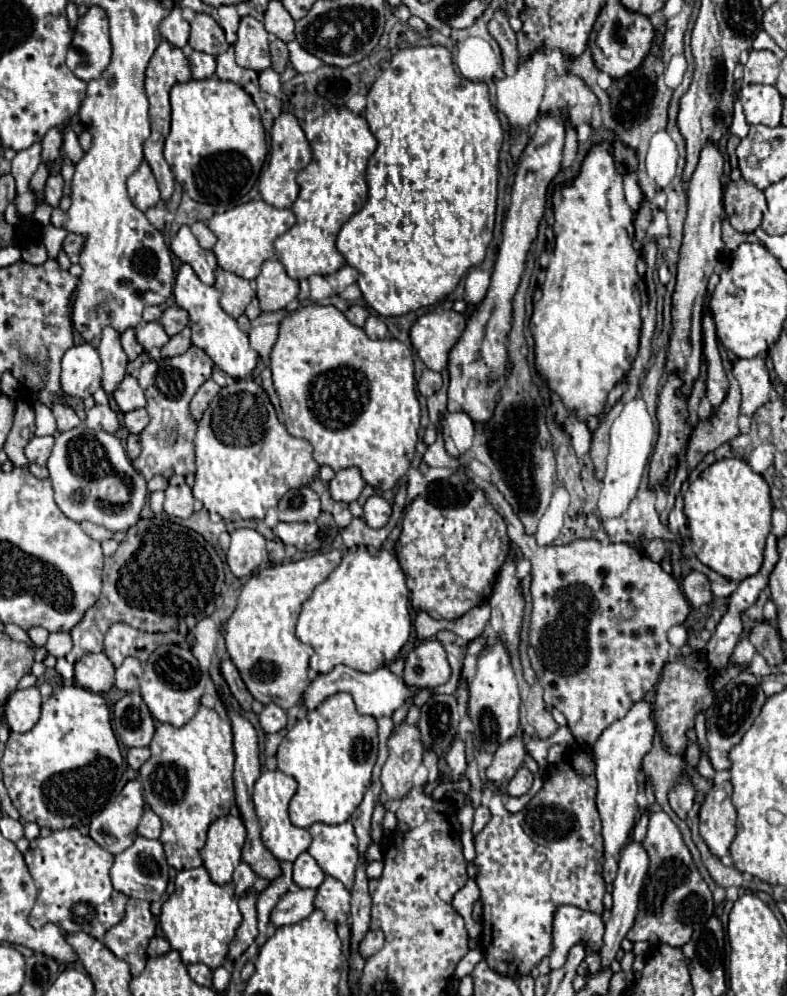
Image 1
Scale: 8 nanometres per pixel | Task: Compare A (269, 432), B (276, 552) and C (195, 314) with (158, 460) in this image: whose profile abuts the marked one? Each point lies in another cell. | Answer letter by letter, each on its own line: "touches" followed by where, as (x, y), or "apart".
A: touches (194, 448)
B: apart
C: touches (205, 353)

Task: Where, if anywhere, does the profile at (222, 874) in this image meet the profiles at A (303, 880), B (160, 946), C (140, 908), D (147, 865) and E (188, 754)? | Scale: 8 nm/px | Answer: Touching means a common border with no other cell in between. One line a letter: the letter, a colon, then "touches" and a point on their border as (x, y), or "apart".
A: apart
B: apart
C: apart
D: apart
E: touches (206, 837)

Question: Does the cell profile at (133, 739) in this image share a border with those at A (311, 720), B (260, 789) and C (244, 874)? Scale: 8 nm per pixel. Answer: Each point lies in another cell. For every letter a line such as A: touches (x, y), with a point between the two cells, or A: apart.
A: apart
B: apart
C: apart

